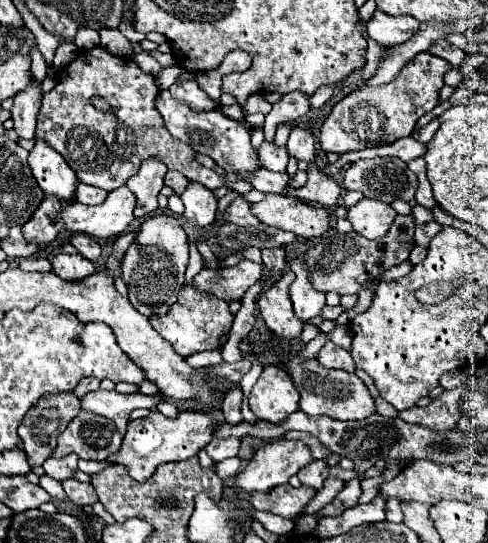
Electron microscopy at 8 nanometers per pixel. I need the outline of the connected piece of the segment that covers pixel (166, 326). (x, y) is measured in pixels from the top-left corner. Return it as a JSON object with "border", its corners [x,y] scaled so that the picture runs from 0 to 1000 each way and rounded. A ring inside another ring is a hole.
{"border":[[[389,521],[389,525],[373,529],[373,536],[365,543],[365,558],[357,558],[357,565],[348,565],[348,573],[340,580],[311,580],[303,591],[357,639],[357,646],[365,646],[365,654],[385,657],[406,646],[455,643],[459,632],[467,628],[467,610],[475,602],[475,587],[480,584],[467,569],[463,554],[455,554],[422,536],[406,536]]]}

